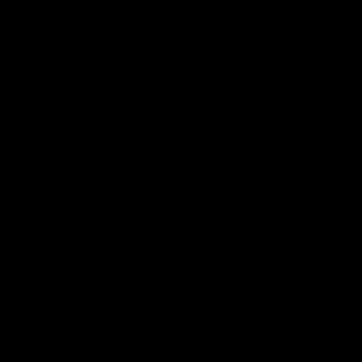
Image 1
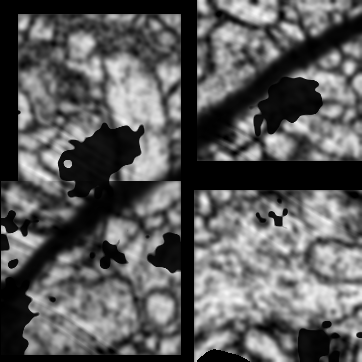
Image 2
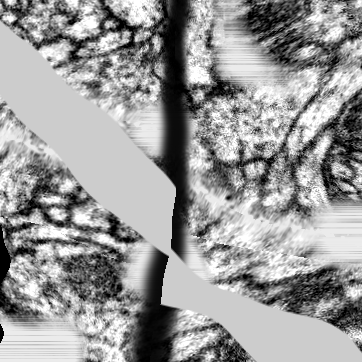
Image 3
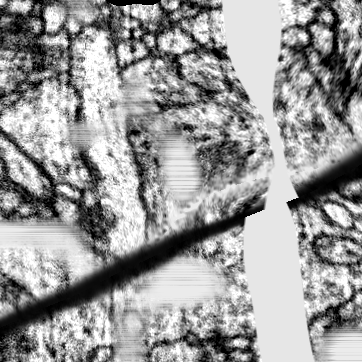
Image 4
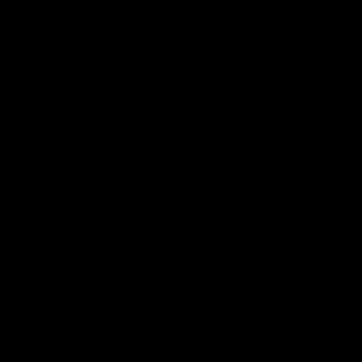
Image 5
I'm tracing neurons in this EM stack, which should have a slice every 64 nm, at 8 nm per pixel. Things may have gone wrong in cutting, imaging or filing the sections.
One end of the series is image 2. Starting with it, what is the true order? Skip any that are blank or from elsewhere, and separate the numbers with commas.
2, 4, 3

